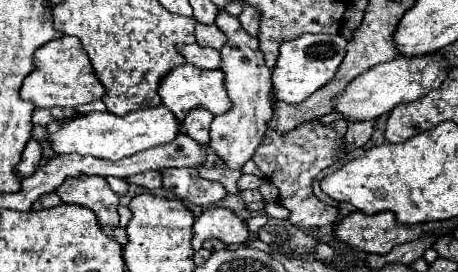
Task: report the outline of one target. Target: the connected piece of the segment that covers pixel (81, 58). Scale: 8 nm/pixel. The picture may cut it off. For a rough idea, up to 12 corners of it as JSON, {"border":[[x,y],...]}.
{"border":[[80,40],[40,46],[20,98],[74,108],[106,94]]}

